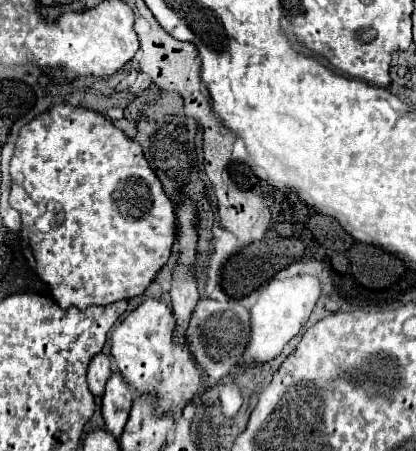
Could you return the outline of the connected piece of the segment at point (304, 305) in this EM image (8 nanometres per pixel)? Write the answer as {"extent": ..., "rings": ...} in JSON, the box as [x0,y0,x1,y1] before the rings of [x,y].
{"extent":[238,276,322,366],"rings":[[[292,276],[286,280],[270,280],[264,292],[258,296],[256,304],[250,308],[250,342],[244,348],[238,366],[260,366],[276,358],[282,348],[302,330],[310,318],[322,288],[314,276]]]}

